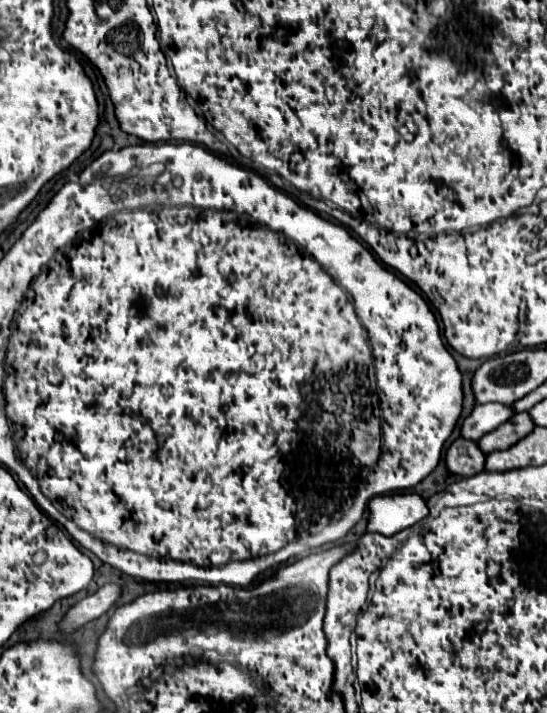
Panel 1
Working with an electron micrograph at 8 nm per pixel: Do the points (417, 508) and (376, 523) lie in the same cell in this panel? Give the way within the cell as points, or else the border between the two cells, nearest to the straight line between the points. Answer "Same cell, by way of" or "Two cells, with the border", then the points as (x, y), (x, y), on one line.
Same cell, by way of (412, 502)

